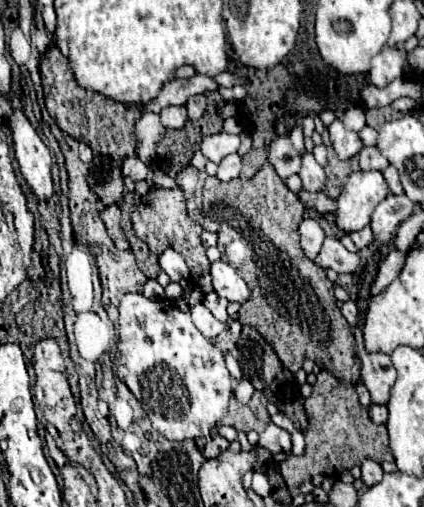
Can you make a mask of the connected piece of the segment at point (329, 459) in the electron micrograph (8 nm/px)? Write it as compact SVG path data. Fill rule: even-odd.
M321 370L317 374L313 394L305 400L305 412L309 418L309 430L305 432L307 450L303 456L291 454L289 460L281 462L281 474L289 488L299 488L317 474L339 476L343 470L351 470L365 458L375 462L393 460L385 424L373 424L365 408L361 408L355 388L341 384L331 372Z

